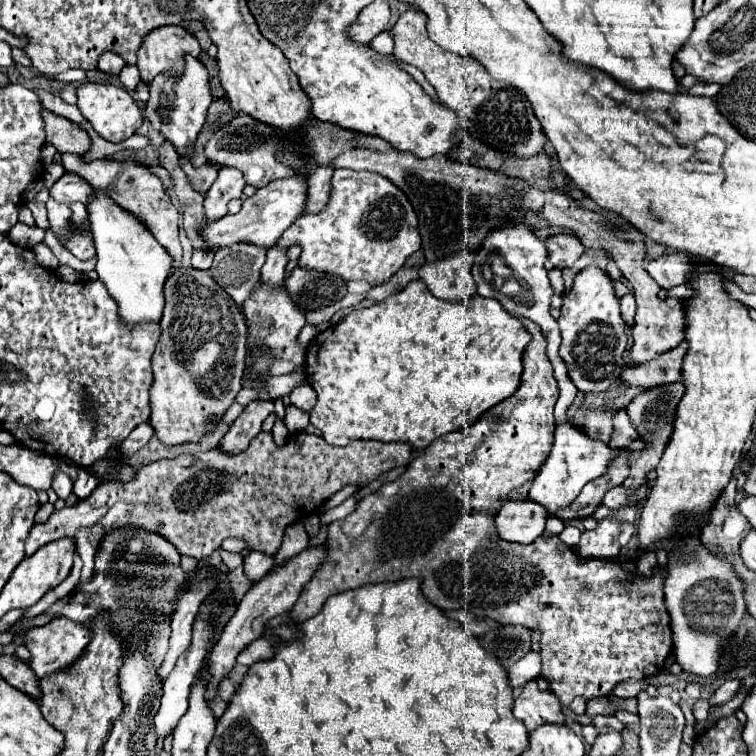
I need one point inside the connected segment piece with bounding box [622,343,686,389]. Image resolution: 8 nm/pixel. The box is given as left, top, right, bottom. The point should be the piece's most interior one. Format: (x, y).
(666, 369)

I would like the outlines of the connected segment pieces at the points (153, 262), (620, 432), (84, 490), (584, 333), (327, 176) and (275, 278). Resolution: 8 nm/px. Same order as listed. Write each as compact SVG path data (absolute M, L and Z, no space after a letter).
M96 191L94 201L88 205L90 231L96 245L96 273L106 285L110 297L118 305L120 321L128 327L140 323L158 323L164 309L162 287L174 267L174 259L158 245L154 235L110 197Z
M622 407L614 413L614 437L610 437L610 445L632 445L634 441L640 441L638 431L626 413L626 407Z
M80 468L78 477L73 482L73 493L81 500L88 497L101 482L98 477L94 477L86 470L85 468Z
M596 265L582 269L576 277L574 277L574 285L568 293L564 293L564 305L562 305L562 315L558 319L560 331L562 331L562 345L560 345L560 357L564 359L566 367L568 367L568 375L572 379L572 383L580 389L580 391L606 391L610 389L622 369L624 369L624 351L626 351L626 325L620 317L620 297L616 295L614 289L614 281Z
M318 167L318 169L314 169L314 171L310 173L306 213L318 213L318 211L326 205L332 173L334 173L332 167Z
M268 249L266 263L264 263L262 271L260 271L260 281L264 285L268 285L270 289L280 287L282 281L284 281L284 273L286 273L284 267L286 267L286 263L288 263L288 259L286 259L286 255L282 251Z

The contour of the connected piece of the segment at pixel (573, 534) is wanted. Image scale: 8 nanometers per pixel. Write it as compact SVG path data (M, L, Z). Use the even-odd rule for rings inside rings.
M566 525L566 527L564 527L564 531L560 533L562 541L566 541L566 545L572 545L572 547L578 543L580 535L582 535L582 531L580 531L578 527L572 527L572 525Z

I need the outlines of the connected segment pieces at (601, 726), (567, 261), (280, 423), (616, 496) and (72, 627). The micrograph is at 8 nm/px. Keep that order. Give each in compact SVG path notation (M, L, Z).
M590 715L576 716L575 722L582 725L594 725L600 733L608 733L608 731L622 731L624 725L612 717L612 715L598 715L598 717L590 717Z
M558 233L558 235L548 235L544 239L544 245L548 249L548 257L550 263L554 267L570 267L574 265L574 261L584 253L584 245L582 241L578 241L578 237L574 237L572 233Z
M276 419L274 429L272 429L272 435L274 435L274 441L276 441L278 445L282 445L282 443L288 439L288 429L286 429L284 419Z
M618 485L618 487L612 487L612 489L606 491L602 503L606 503L606 507L610 507L610 509L616 509L616 507L620 507L620 505L630 503L630 497L628 497L628 493L624 491L624 487Z
M54 617L46 625L30 627L28 631L20 633L18 637L24 641L24 645L28 647L30 655L32 655L30 657L30 667L34 669L36 677L42 679L46 675L50 675L54 671L60 671L60 669L68 667L70 663L74 663L74 659L78 655L82 655L84 647L88 645L90 631L86 629L86 625L78 625L76 621L70 621L66 617Z

